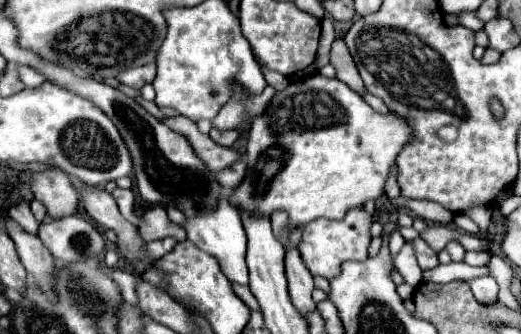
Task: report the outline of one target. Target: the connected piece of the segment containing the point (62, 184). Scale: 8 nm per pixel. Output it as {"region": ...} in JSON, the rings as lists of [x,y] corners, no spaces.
{"region":[[[47,169],[41,173],[33,173],[33,195],[47,209],[47,215],[53,219],[63,219],[75,215],[79,211],[79,193],[71,185],[69,177],[61,169]]]}

